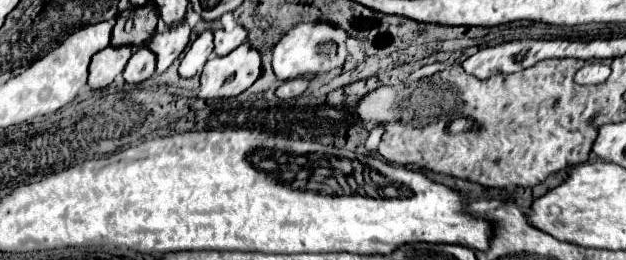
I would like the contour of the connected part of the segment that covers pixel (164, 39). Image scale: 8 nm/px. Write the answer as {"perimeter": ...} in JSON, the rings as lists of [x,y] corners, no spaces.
{"perimeter":[[[186,21],[182,25],[174,25],[174,29],[164,29],[162,33],[154,33],[150,45],[146,45],[156,55],[156,73],[164,73],[174,59],[184,51],[190,37],[190,27]]]}

